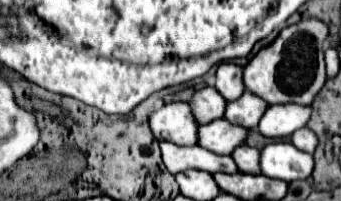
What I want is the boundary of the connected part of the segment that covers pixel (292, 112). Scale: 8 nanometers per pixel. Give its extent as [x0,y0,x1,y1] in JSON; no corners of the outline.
[259,105,311,139]

